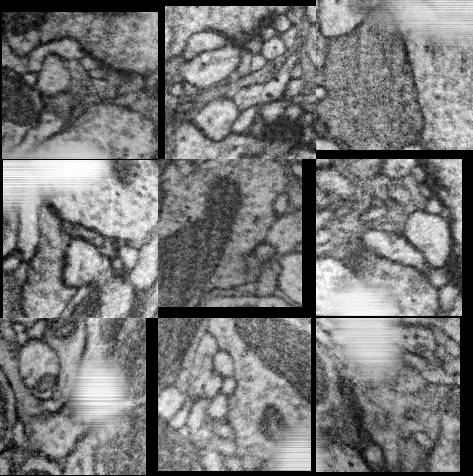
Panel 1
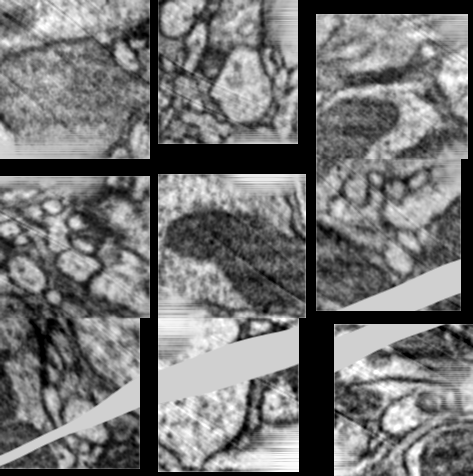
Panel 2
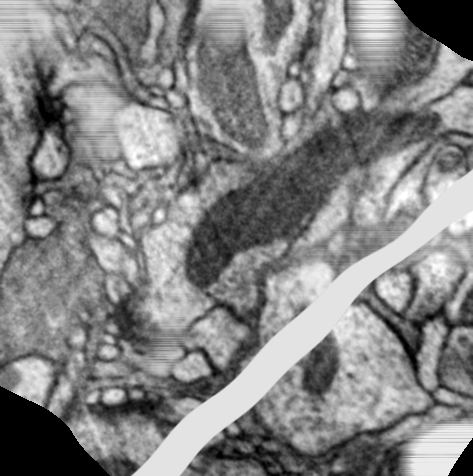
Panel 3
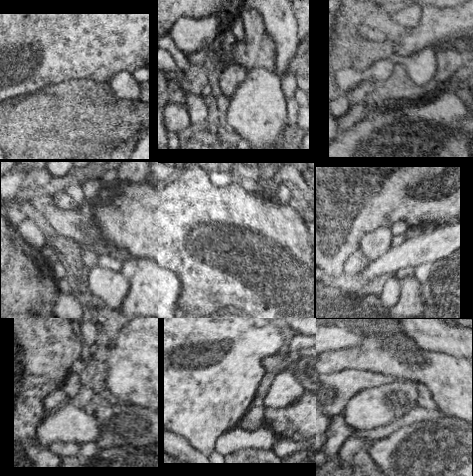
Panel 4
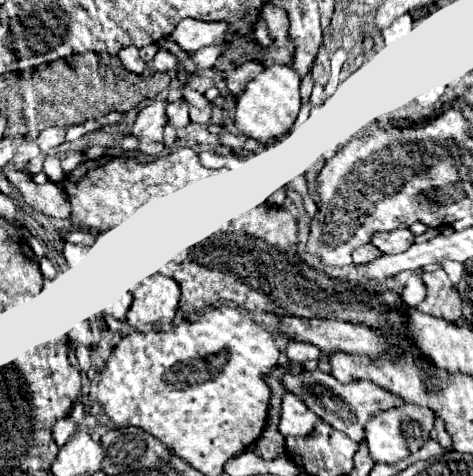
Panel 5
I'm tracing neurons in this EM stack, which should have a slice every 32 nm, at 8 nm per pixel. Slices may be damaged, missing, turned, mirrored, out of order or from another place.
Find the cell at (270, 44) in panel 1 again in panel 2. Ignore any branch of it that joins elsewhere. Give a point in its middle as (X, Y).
(9, 228)

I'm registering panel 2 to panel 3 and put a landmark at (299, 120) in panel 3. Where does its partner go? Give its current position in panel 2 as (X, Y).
(348, 214)

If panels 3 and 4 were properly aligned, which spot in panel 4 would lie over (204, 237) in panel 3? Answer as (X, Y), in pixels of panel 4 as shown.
(230, 236)

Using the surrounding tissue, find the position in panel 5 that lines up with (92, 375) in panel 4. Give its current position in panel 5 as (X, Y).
(94, 403)

